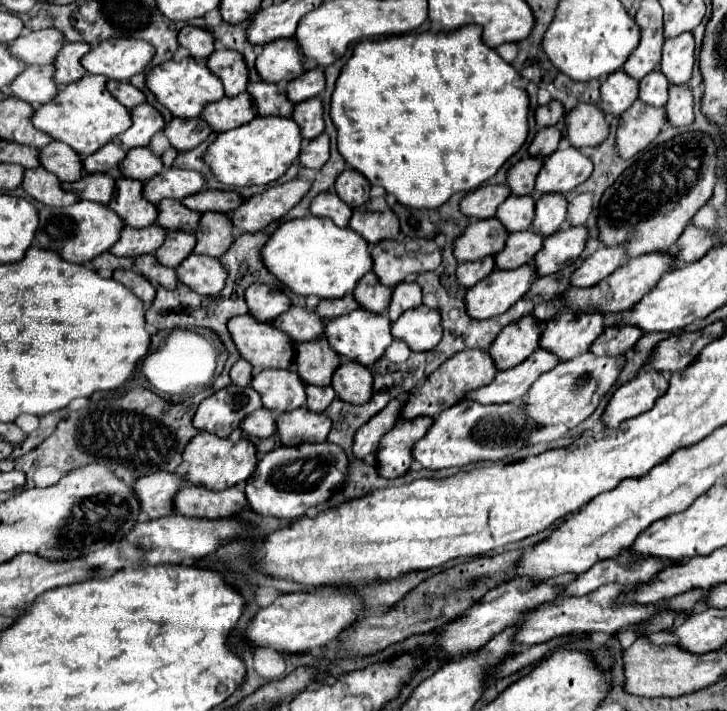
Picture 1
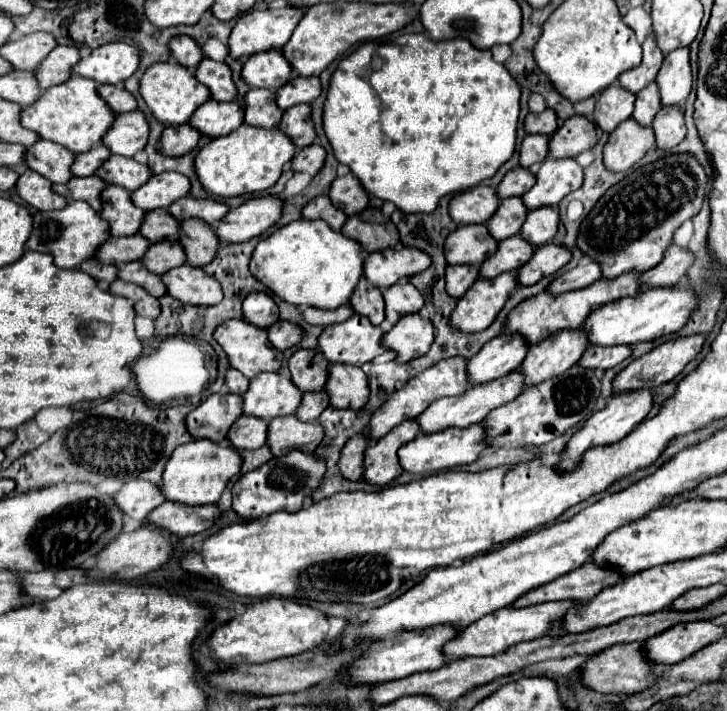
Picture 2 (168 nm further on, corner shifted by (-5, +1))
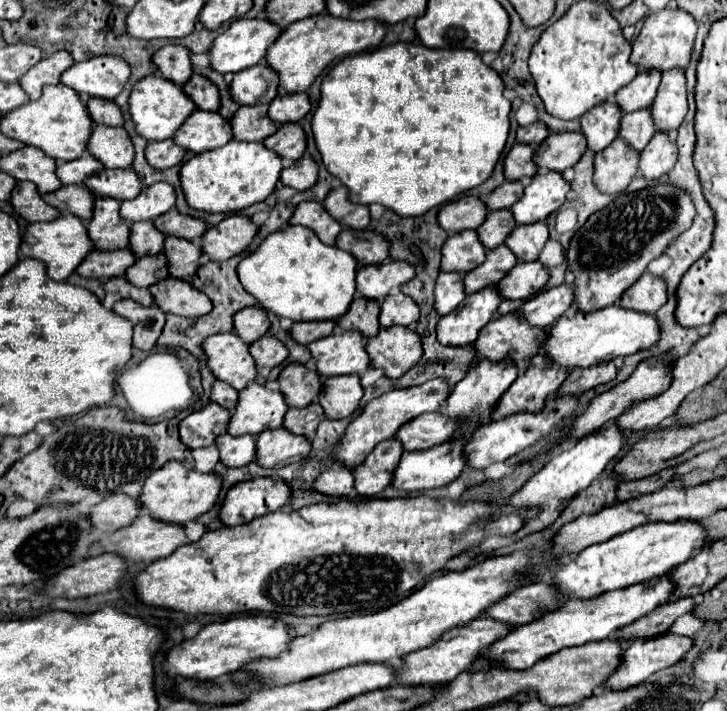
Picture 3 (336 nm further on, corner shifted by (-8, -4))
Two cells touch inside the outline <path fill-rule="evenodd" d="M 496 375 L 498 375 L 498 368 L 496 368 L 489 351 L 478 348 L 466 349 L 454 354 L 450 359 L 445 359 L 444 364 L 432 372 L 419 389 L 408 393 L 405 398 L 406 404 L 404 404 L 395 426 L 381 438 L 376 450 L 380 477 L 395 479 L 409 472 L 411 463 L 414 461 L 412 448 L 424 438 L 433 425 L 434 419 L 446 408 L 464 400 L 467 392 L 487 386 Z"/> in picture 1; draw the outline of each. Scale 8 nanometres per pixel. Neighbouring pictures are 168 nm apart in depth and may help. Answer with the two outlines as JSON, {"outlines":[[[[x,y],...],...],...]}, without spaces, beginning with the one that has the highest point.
{"outlines":[[[[475,348],[458,352],[450,359],[445,359],[444,364],[432,372],[419,389],[408,393],[400,417],[410,419],[416,416],[430,416],[430,418],[436,419],[443,410],[464,400],[467,392],[487,386],[496,375],[498,375],[498,368],[496,368],[489,351]]],[[[430,416],[398,418],[395,426],[381,438],[376,450],[380,477],[395,479],[410,471],[414,461],[412,448],[424,438],[433,422]]]]}

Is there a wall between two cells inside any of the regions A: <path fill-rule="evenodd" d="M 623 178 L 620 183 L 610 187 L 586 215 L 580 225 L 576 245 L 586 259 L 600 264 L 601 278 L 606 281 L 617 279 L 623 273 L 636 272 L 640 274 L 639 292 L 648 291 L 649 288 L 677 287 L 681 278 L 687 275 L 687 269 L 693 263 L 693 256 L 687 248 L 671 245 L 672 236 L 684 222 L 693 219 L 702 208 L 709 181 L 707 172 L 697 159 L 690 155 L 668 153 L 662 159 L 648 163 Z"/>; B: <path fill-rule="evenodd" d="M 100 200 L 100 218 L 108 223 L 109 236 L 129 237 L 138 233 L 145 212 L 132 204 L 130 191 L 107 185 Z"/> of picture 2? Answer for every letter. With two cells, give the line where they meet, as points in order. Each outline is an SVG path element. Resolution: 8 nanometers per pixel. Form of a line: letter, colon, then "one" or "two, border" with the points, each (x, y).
A: two, border (670, 244), (663, 253), (662, 258), (654, 266), (649, 267), (640, 274)
B: one

